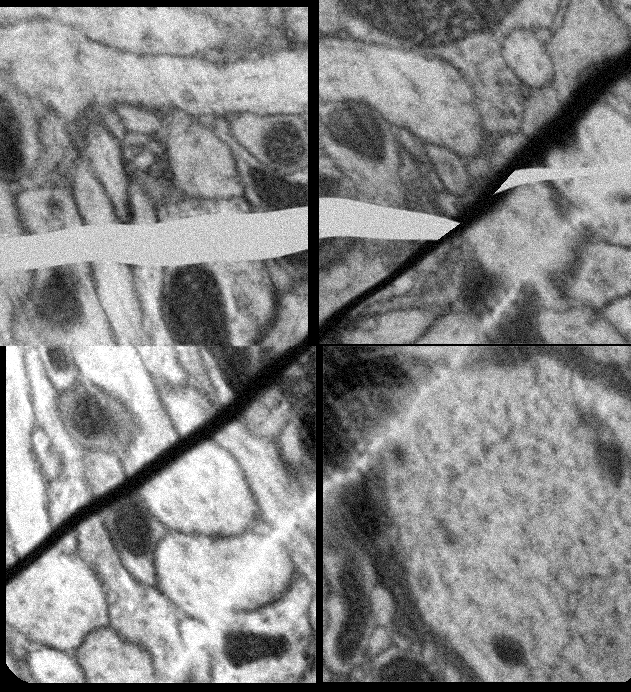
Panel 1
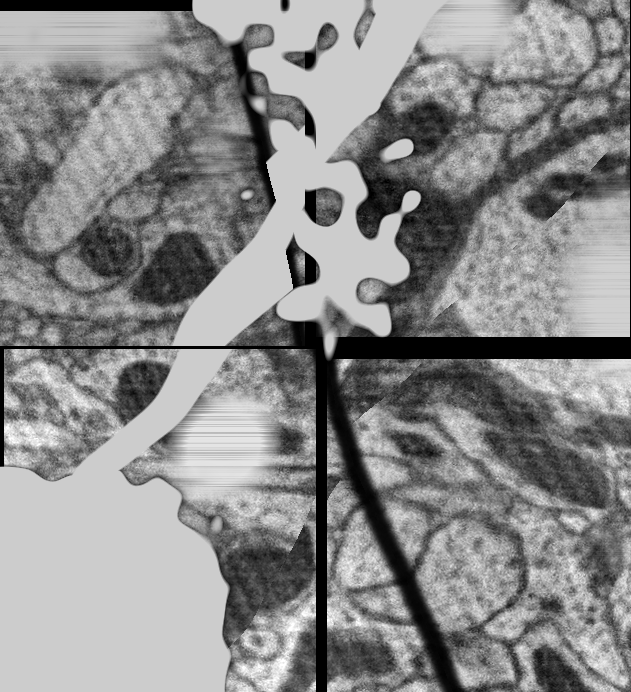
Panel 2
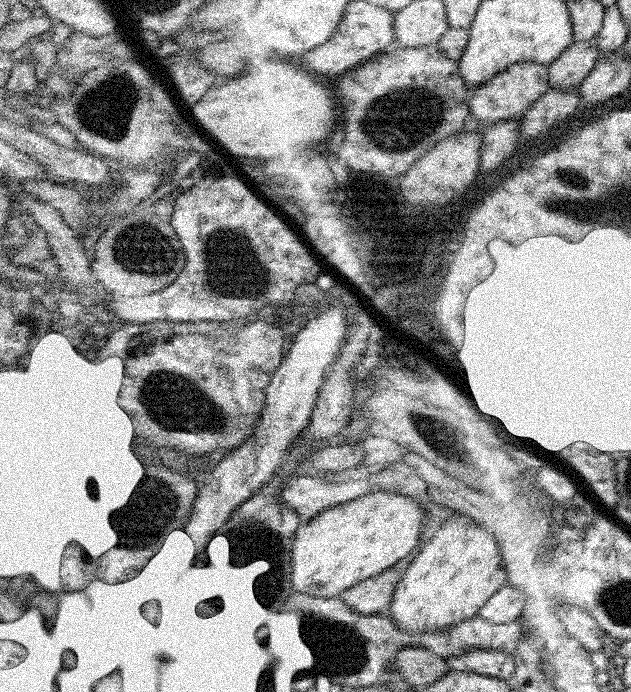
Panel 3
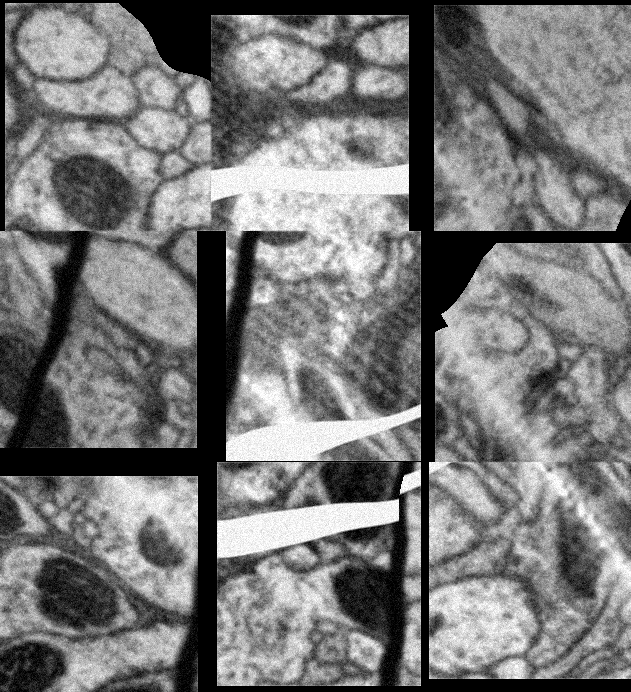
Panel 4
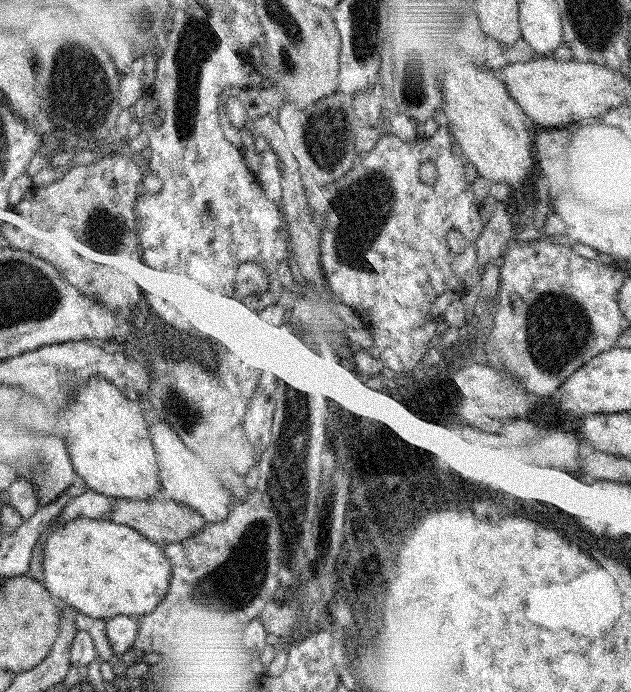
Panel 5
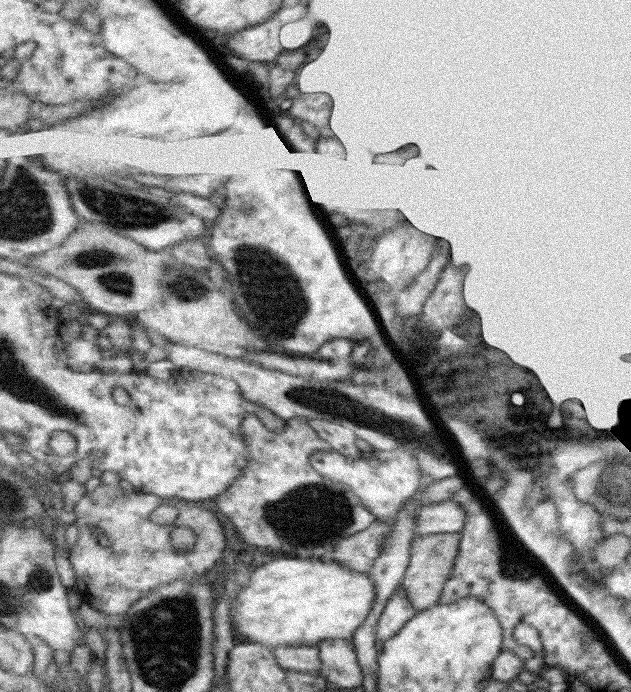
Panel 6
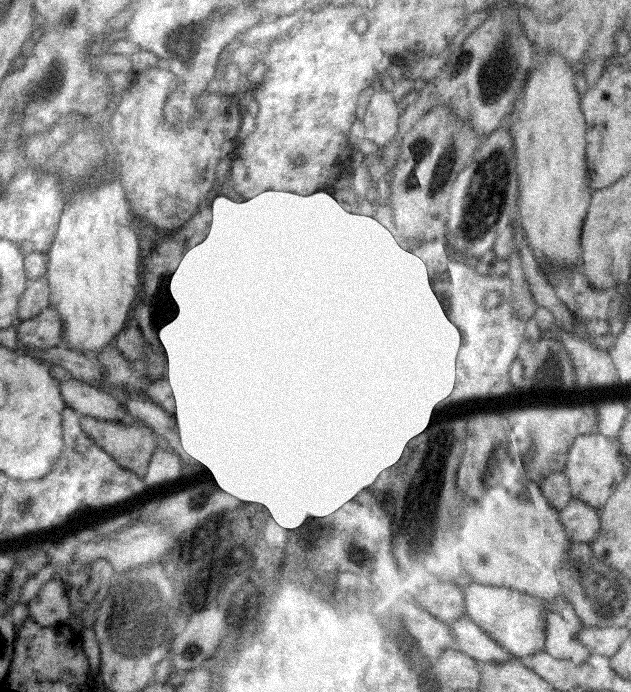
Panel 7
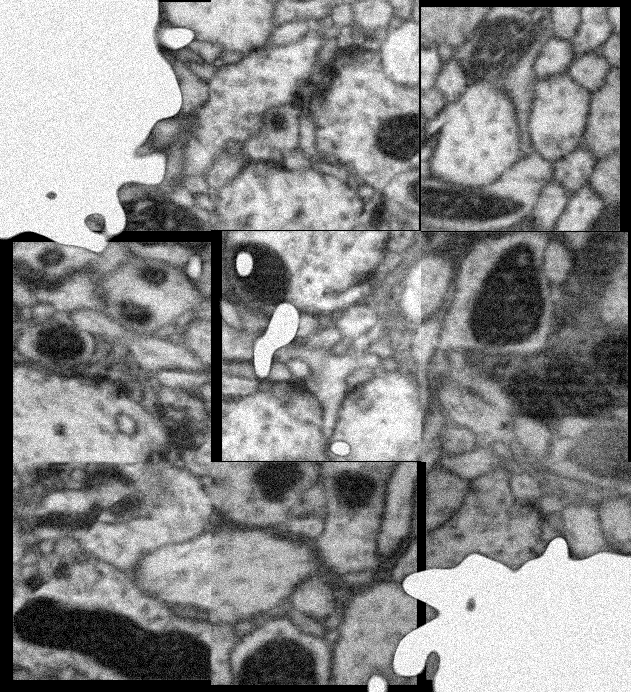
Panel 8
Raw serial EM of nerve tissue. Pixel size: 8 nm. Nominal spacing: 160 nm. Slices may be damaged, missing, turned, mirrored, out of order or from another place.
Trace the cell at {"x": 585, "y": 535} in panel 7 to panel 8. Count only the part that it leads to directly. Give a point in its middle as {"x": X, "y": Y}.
{"x": 453, "y": 81}

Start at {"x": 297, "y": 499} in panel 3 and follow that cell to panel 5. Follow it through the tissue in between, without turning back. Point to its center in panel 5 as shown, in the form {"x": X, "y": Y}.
{"x": 187, "y": 481}

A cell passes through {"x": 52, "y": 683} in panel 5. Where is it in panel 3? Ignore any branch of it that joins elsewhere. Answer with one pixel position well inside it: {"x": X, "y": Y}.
{"x": 422, "y": 669}

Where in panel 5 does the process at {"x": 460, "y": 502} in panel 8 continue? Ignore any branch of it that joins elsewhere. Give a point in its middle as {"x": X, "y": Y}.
{"x": 162, "y": 522}

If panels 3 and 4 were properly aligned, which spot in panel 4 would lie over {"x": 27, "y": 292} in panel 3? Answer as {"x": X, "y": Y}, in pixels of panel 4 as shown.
{"x": 544, "y": 346}

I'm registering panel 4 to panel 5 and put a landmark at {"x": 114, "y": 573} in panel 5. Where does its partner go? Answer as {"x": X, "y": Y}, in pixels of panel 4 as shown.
{"x": 462, "y": 636}

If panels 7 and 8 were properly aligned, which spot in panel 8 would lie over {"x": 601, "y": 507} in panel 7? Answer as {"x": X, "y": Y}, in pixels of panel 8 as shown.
{"x": 436, "y": 45}

